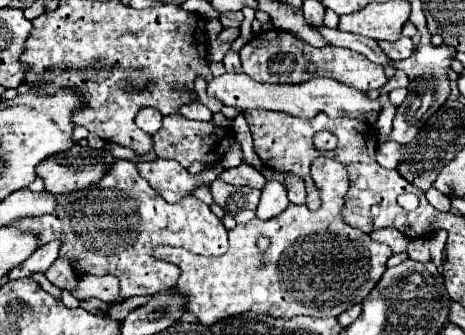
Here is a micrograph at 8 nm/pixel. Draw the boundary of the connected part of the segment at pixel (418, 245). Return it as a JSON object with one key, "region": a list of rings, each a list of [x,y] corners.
{"region":[[[412,239],[412,241],[408,243],[406,253],[408,253],[408,257],[414,259],[414,261],[428,263],[428,261],[430,261],[430,251],[428,251],[428,249],[430,249],[428,241],[424,241],[424,239]]]}

